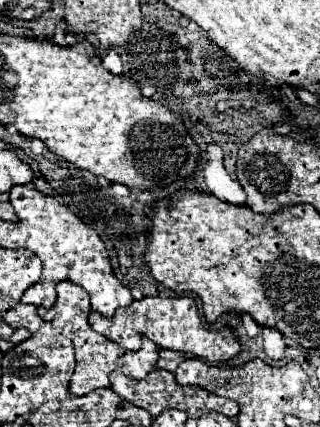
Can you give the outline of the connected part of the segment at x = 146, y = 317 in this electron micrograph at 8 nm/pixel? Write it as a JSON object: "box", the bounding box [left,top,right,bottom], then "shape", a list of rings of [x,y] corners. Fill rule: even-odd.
{"box":[90,296,240,364],"shape":[[[144,296],[142,300],[134,300],[128,308],[118,308],[118,312],[112,318],[98,316],[98,312],[90,312],[90,326],[92,330],[104,334],[106,338],[118,342],[120,346],[128,350],[140,350],[140,334],[146,334],[158,348],[168,350],[182,350],[190,352],[202,360],[208,360],[212,364],[230,360],[234,354],[240,352],[240,344],[234,338],[232,330],[228,326],[222,326],[218,330],[206,328],[200,320],[198,308],[192,298],[156,298],[156,296]]]}

